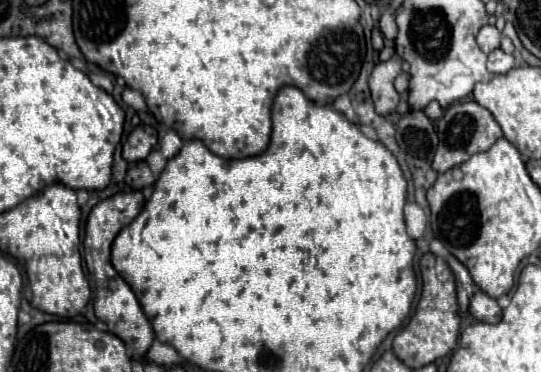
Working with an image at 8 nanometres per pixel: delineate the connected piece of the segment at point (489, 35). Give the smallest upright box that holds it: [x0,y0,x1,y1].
[477,24,501,54]

